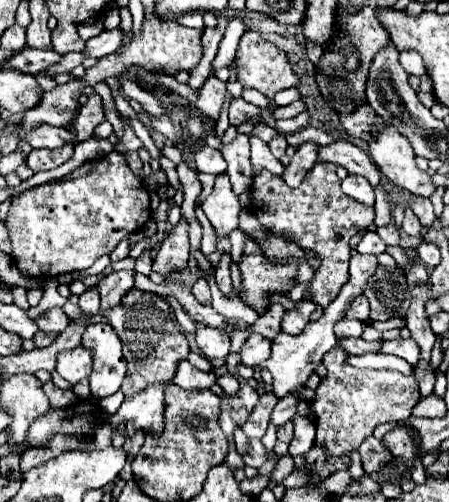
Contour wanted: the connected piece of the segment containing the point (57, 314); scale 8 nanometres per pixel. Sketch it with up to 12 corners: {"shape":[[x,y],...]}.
{"shape":[[60,307],[44,311],[34,323],[44,333],[62,333],[68,317]]}

